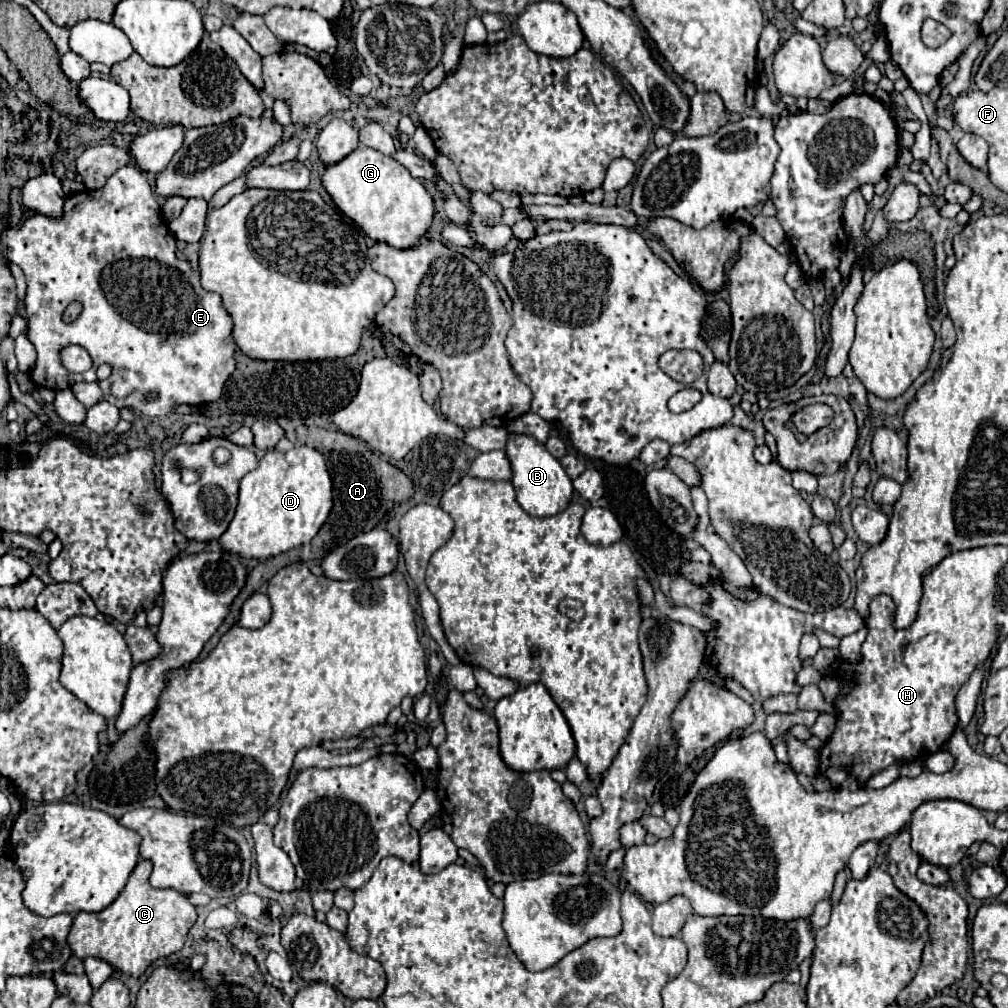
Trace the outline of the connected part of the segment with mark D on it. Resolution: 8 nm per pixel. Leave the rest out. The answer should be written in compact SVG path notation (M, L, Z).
M305 445L287 453L271 449L261 457L257 469L243 477L235 517L219 537L219 545L245 559L275 557L309 543L329 517L331 507L331 477L319 451Z

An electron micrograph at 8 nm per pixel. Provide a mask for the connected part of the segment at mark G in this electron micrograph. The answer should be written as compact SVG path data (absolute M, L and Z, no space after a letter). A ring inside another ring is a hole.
M357 147L343 161L327 167L321 179L335 205L373 241L385 241L395 249L409 249L415 247L433 225L435 203L421 179L411 177L399 161L381 151Z

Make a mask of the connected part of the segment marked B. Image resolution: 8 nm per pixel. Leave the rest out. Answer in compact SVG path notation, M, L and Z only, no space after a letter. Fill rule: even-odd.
M513 435L507 441L507 457L513 467L513 485L519 505L533 517L551 517L563 511L573 497L573 483L561 463L533 437Z

